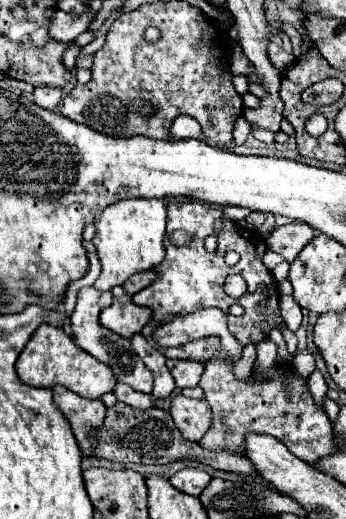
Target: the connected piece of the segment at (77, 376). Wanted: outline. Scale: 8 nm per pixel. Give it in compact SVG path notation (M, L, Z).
M50 324L40 326L32 334L32 338L28 340L28 344L24 346L24 350L18 356L16 372L18 372L20 380L28 386L52 388L54 384L60 384L60 386L66 386L84 398L100 398L102 394L112 392L112 388L116 384L114 372L108 364L100 362L92 354L78 348L74 344L74 340L62 328L56 328Z

